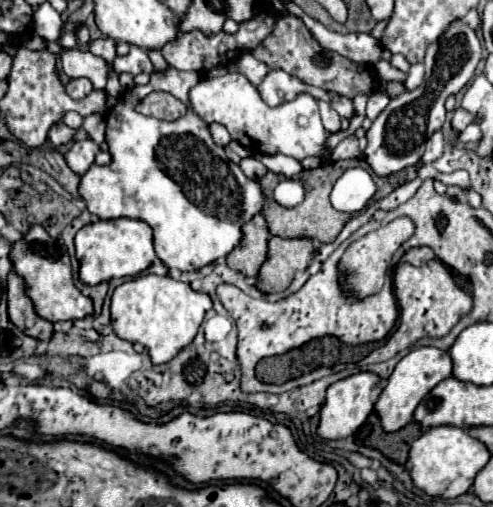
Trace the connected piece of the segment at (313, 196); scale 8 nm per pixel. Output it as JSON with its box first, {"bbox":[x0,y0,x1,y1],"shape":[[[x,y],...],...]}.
{"bbox":[258,162,350,242],"shape":[[[324,162],[318,170],[304,170],[300,172],[300,182],[304,184],[304,190],[306,190],[306,198],[304,198],[304,204],[288,210],[288,208],[282,208],[274,198],[272,198],[272,190],[274,186],[278,184],[276,176],[272,172],[268,172],[266,176],[262,176],[258,182],[262,186],[262,194],[264,194],[264,206],[262,206],[262,214],[266,218],[266,224],[268,224],[268,230],[270,234],[274,236],[280,236],[280,238],[318,238],[320,242],[334,242],[336,236],[340,234],[340,230],[344,228],[344,224],[348,222],[350,214],[342,214],[342,212],[336,212],[332,206],[330,206],[330,200],[328,200],[328,194],[334,186],[334,182],[338,180],[338,162],[334,162],[334,166],[330,162]]]}

